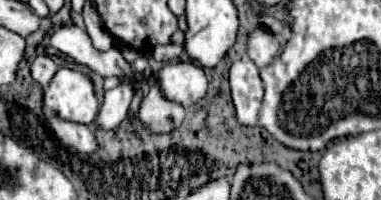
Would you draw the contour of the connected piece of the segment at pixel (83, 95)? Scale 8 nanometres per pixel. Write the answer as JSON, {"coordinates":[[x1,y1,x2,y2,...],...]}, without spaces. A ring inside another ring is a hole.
{"coordinates":[[61,67,43,91,43,107,67,121,91,125,99,111,91,77,79,69]]}

